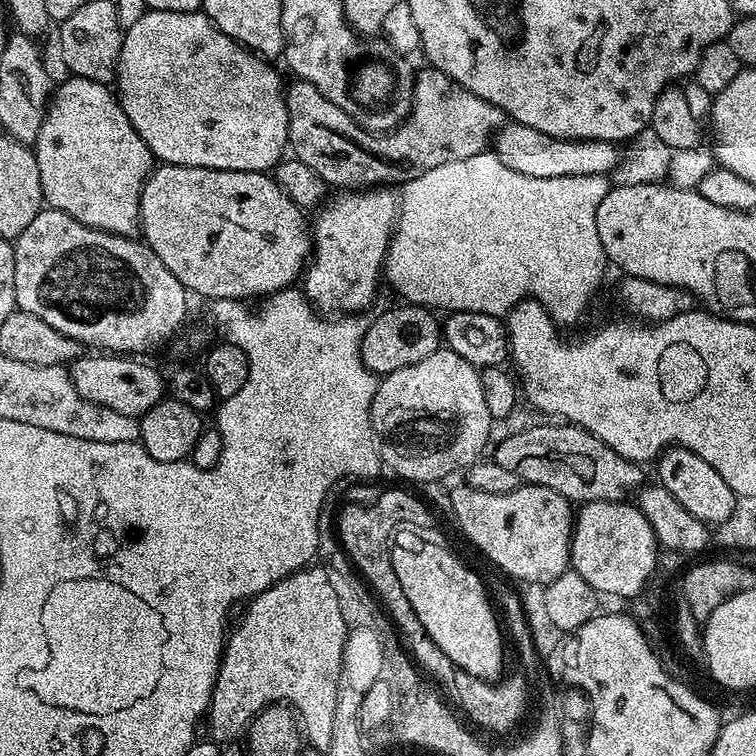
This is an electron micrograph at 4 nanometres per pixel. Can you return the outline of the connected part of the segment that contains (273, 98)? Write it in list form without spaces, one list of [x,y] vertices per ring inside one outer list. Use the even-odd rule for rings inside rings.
[[[149,10],[146,14],[142,14],[142,18],[138,18],[138,22],[134,22],[134,26],[130,26],[124,32],[120,62],[114,77],[114,88],[118,93],[118,99],[126,118],[130,118],[134,130],[140,135],[142,142],[146,142],[146,146],[157,161],[178,166],[190,166],[191,168],[226,170],[227,172],[268,172],[275,169],[285,159],[286,149],[289,147],[288,111],[284,101],[286,84],[285,81],[280,81],[279,74],[268,64],[271,63],[265,57],[258,56],[255,52],[249,52],[244,45],[236,40],[231,40],[225,32],[218,30],[215,22],[209,16],[205,16],[203,11],[158,10],[154,12]]]

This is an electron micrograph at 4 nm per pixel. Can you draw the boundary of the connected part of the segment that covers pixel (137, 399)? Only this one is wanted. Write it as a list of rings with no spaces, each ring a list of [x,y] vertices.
[[[85,354],[70,365],[72,381],[82,398],[109,410],[118,410],[118,414],[139,418],[166,396],[165,377],[140,360],[143,359],[128,354]]]

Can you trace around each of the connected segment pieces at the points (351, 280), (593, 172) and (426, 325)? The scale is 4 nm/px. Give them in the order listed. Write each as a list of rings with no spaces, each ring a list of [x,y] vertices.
[[[369,186],[363,190],[344,190],[332,198],[315,213],[316,224],[314,220],[310,228],[310,259],[302,276],[302,291],[309,304],[321,313],[360,314],[365,311],[363,308],[371,306],[376,287],[382,284],[388,244],[396,229],[398,196],[391,187]]]
[[[512,122],[494,136],[494,153],[510,170],[530,178],[563,176],[608,176],[622,163],[622,152],[611,140],[559,140],[550,134],[530,130],[530,126]]]
[[[400,302],[397,308],[388,308],[381,316],[372,316],[368,329],[361,340],[362,362],[375,372],[377,377],[388,376],[402,366],[414,366],[429,354],[434,354],[442,346],[442,324],[437,313],[417,304]]]

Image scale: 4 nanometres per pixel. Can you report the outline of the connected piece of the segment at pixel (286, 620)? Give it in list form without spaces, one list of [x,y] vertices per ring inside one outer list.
[[[309,566],[291,572],[285,580],[279,580],[265,592],[251,597],[246,607],[236,629],[227,633],[224,655],[220,658],[220,669],[212,687],[212,701],[208,703],[206,713],[206,728],[208,724],[211,739],[220,746],[235,741],[232,739],[248,728],[257,713],[269,705],[283,702],[298,713],[309,745],[324,741],[330,735],[328,676],[342,664],[343,644],[347,638],[347,626],[327,578],[327,570],[323,566]]]

